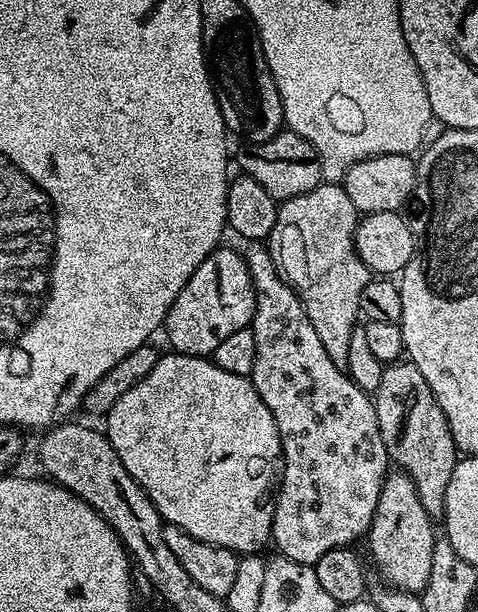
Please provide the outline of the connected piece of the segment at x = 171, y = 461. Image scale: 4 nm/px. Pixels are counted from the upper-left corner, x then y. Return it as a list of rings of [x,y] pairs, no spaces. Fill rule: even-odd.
[[[172,352],[167,355],[161,355],[156,361],[154,370],[150,370],[150,374],[146,374],[146,378],[142,378],[142,382],[130,386],[130,390],[126,390],[126,394],[122,394],[122,398],[118,398],[118,402],[114,402],[114,406],[106,417],[108,441],[114,446],[118,458],[122,458],[122,466],[126,466],[126,470],[130,470],[130,478],[134,478],[134,482],[138,482],[138,486],[142,486],[142,490],[150,498],[150,502],[154,502],[154,506],[165,524],[178,526],[182,530],[186,530],[186,534],[190,534],[202,542],[229,548],[230,551],[237,554],[259,553],[261,551],[259,548],[264,543],[267,545],[272,539],[273,489],[277,487],[278,473],[282,468],[280,435],[278,426],[274,422],[274,414],[270,414],[266,402],[262,402],[258,390],[252,385],[249,377],[230,374],[213,364],[211,359],[202,356],[184,356],[181,352]]]

